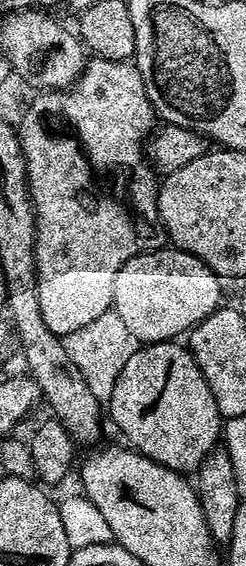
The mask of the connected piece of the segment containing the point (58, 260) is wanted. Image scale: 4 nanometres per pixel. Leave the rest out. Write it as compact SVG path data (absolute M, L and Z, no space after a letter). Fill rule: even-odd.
M97 56L85 64L73 85L41 92L27 106L18 134L36 221L37 297L46 327L59 338L111 310L114 275L131 257L165 244L156 206L158 173L146 156L145 146L140 146L149 140L157 121L135 64Z

